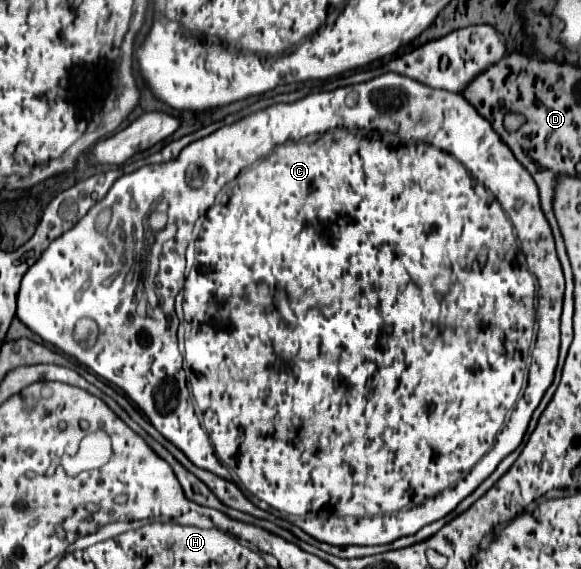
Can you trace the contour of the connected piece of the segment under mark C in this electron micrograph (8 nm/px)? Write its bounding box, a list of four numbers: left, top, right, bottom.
[16,72,564,546]

